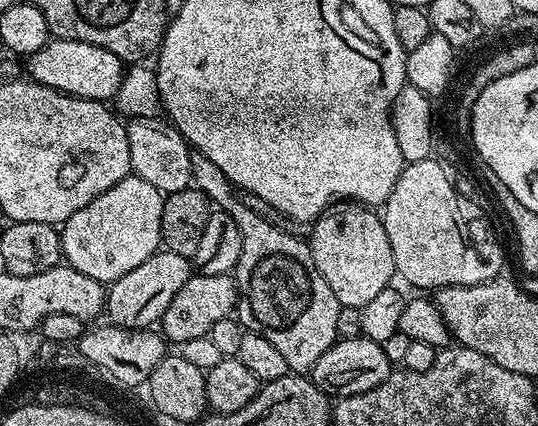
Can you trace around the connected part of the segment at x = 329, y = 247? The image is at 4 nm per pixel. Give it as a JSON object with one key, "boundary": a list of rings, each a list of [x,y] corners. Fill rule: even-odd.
{"boundary":[[[350,206],[347,212],[327,211],[313,221],[308,243],[316,262],[316,270],[332,286],[343,308],[362,309],[380,294],[380,290],[391,287],[395,279],[392,242],[388,242],[388,230],[384,230],[381,215],[366,206]]]}

